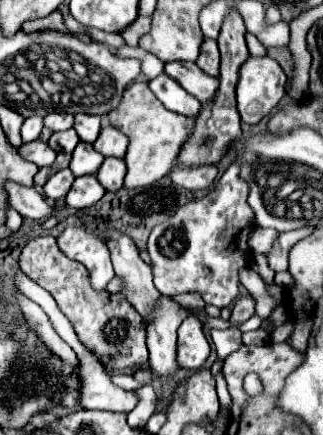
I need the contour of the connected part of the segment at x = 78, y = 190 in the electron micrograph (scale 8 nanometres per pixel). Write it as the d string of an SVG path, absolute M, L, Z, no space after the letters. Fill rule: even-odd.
M80 176L74 180L70 192L66 194L66 204L70 208L90 208L104 196L102 184L96 180L96 176Z

